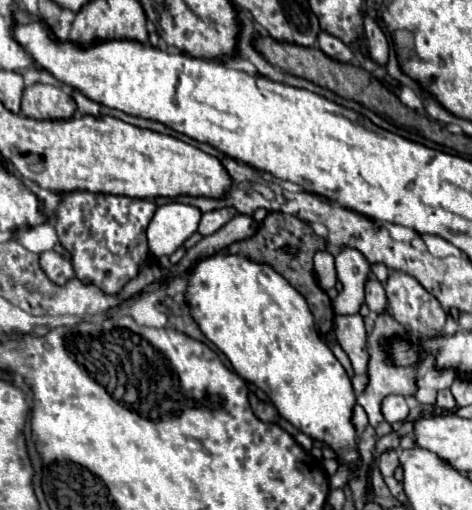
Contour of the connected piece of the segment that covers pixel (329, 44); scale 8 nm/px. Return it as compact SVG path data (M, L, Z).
M322 32L318 36L318 46L326 56L330 56L338 62L352 62L352 58L354 58L350 46L346 46L342 40L338 40L336 36L330 36L326 32Z

